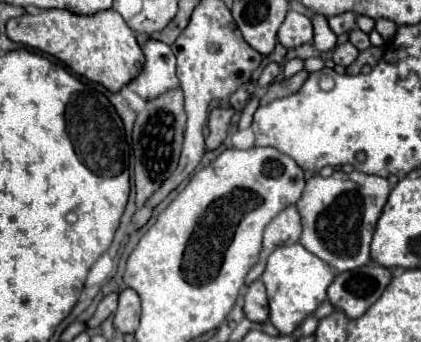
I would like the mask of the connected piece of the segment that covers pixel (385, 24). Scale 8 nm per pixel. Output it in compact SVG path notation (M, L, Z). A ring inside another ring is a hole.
M376 19L376 27L374 29L384 37L384 41L392 41L398 25L394 21L388 21L388 19Z

